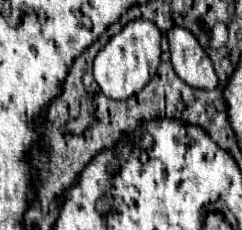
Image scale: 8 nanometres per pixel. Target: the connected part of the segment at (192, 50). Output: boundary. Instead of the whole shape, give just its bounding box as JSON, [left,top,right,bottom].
[168,28,218,90]

